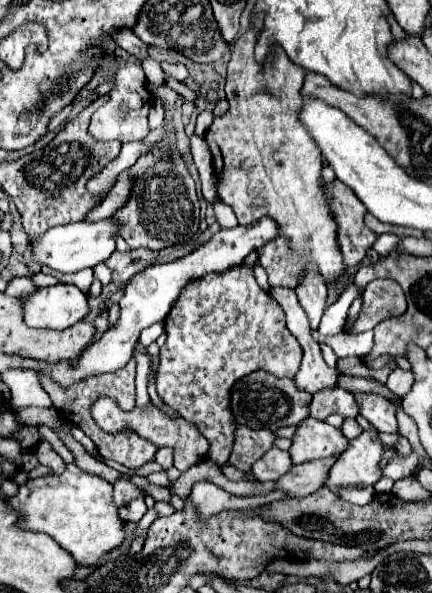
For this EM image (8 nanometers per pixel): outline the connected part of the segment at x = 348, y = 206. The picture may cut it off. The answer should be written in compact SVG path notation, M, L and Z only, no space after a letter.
M342 181L324 183L324 191L326 195L330 195L330 211L338 223L336 239L338 249L344 257L344 265L358 265L378 237L364 225L366 207L360 203L354 191L346 187Z

